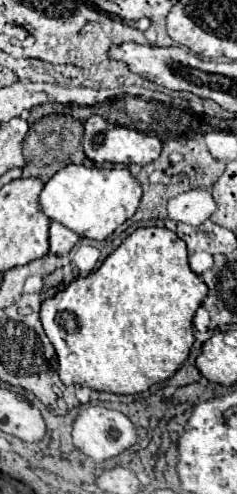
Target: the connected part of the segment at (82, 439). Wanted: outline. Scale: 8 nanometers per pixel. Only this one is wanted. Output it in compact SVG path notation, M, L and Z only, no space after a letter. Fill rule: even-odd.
M91 405L91 407L85 407L73 423L73 443L75 443L75 447L79 451L83 451L87 457L91 457L95 463L107 461L107 459L123 453L135 441L137 441L135 425L123 413L119 413L115 409Z

